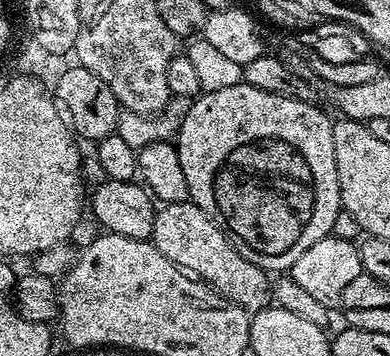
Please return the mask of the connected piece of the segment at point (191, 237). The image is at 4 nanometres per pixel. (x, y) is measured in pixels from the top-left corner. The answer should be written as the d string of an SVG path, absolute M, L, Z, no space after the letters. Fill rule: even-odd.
M187 199L182 202L172 202L163 204L154 215L154 235L152 244L157 247L163 255L167 257L172 264L177 265L179 269L186 270L199 281L205 281L210 288L214 289L222 296L227 297L232 303L236 303L241 309L253 315L262 309L269 309L272 305L272 277L265 269L256 267L248 263L236 251L234 244L226 238L224 231L200 207L196 207L194 202Z

